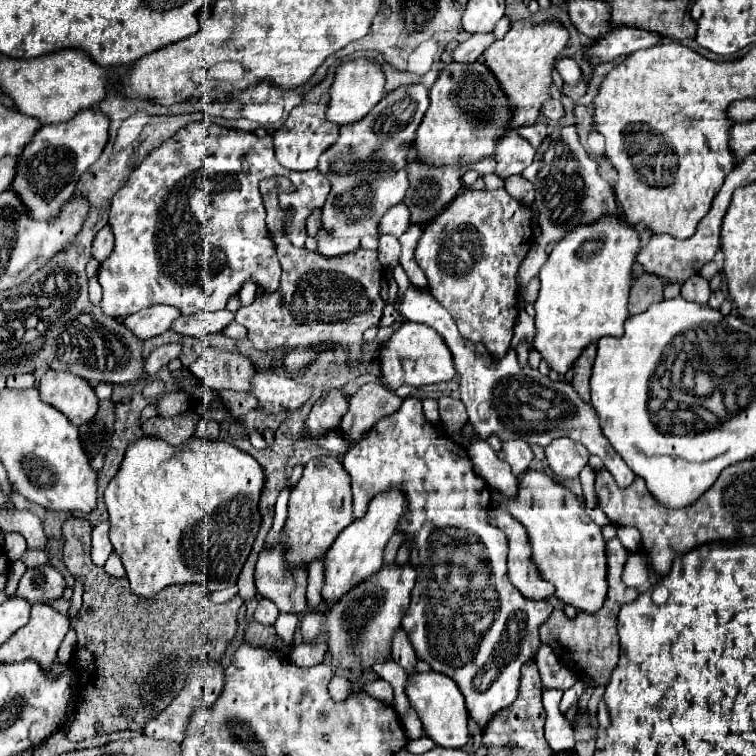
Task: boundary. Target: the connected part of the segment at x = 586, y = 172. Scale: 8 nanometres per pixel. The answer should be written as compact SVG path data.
M564 126L550 134L546 142L542 142L542 146L536 150L534 162L522 172L522 176L530 180L536 188L534 206L538 210L538 224L542 230L540 238L546 244L550 240L562 240L568 232L582 224L594 224L604 214L620 214L612 186L608 186L608 182L600 176L598 164L578 142L574 126Z

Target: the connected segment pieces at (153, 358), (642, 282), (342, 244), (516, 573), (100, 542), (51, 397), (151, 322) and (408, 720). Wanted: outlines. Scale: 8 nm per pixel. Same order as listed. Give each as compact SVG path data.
M164 344L164 346L152 350L148 358L142 358L144 372L146 372L146 374L156 374L156 372L158 372L162 366L166 366L170 360L178 358L178 356L180 356L180 350L182 350L180 344Z
M654 274L638 276L630 290L630 302L628 302L630 314L646 312L652 304L660 302L662 290L664 290L664 282L658 276L654 276Z
M318 234L318 252L322 256L342 256L360 246L358 238L328 238L326 234Z
M492 508L490 510L490 524L498 526L506 532L510 542L508 552L508 578L510 582L530 600L546 600L554 594L554 584L542 578L536 564L532 562L530 540L526 528L506 510Z
M100 522L92 530L92 562L96 566L104 566L112 552L112 542L108 538L108 530L110 530L110 522Z
M48 370L38 386L40 398L60 410L72 424L80 426L98 412L98 398L92 386L70 372Z
M150 306L146 310L134 312L130 316L124 318L124 326L138 338L138 340L148 340L154 336L164 334L166 330L170 330L170 324L178 318L178 310L174 310L172 306Z
M412 708L408 710L406 718L402 720L402 726L404 726L404 732L406 732L408 740L416 740L416 738L420 738L420 736L424 734L422 724L420 724L420 720L416 718L416 714L414 714L414 710L412 710Z

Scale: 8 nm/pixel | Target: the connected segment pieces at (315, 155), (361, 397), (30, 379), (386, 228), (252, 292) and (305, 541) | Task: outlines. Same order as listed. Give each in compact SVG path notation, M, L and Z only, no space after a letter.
M300 104L290 112L286 124L274 134L274 154L282 166L292 170L316 168L320 154L336 142L340 130L338 124L326 122L324 112L326 112L326 104Z
M378 382L364 384L356 394L348 396L348 410L340 422L340 434L348 442L358 442L360 436L384 416L394 414L402 406L404 398L398 398L392 390Z
M16 374L6 378L6 386L12 390L26 390L26 388L34 388L36 380L34 380L34 374Z
M398 204L382 216L376 236L392 234L398 238L400 234L404 234L408 230L408 226L410 226L410 210L406 210L406 206L402 206L402 204Z
M246 282L244 286L242 286L242 290L238 292L238 298L240 298L240 306L248 306L254 298L256 298L256 284L254 282Z
M316 456L304 466L302 480L290 490L288 518L284 524L286 548L284 562L288 568L308 566L312 560L322 558L336 536L352 522L352 490L350 476L342 462L334 456Z

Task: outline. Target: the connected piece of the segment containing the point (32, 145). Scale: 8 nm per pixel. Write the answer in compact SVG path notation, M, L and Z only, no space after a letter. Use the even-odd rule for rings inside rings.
M82 110L74 116L74 120L60 124L42 124L38 128L18 158L16 176L10 186L10 190L18 194L20 202L32 218L50 222L58 216L66 200L70 200L74 194L82 172L102 154L108 142L108 126L110 120L102 112L96 114L92 110Z

